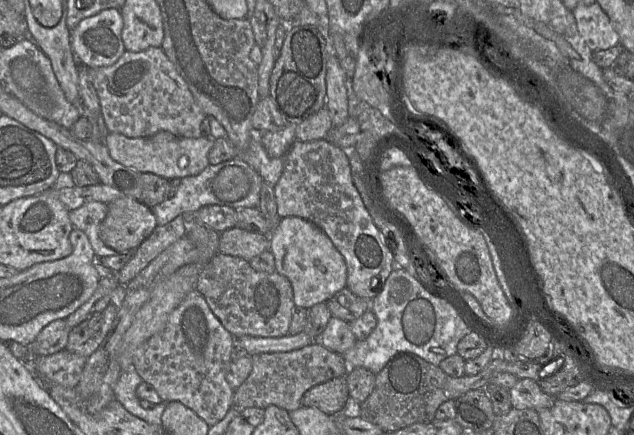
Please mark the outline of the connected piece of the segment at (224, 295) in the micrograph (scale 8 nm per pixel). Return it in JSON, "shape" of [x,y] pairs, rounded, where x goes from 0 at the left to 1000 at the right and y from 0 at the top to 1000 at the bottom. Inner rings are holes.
{"shape":[[[345,579],[319,611],[309,667],[369,777],[454,770],[465,706],[462,664],[457,646],[435,623],[407,625],[388,598]]]}

